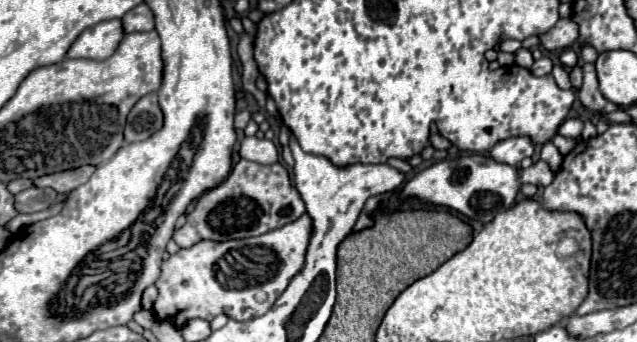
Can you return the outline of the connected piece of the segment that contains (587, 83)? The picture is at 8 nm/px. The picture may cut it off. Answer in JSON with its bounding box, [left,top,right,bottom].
[578,62,618,112]

